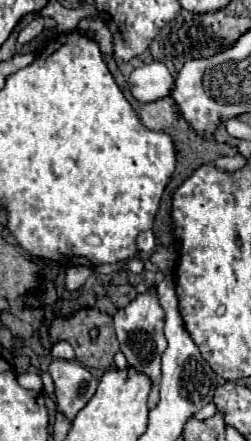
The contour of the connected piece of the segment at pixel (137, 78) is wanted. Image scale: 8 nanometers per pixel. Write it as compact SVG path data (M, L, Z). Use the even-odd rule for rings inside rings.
M152 61L148 65L136 67L128 79L130 91L140 103L152 103L168 97L172 91L172 83L174 79L170 71L160 61Z

